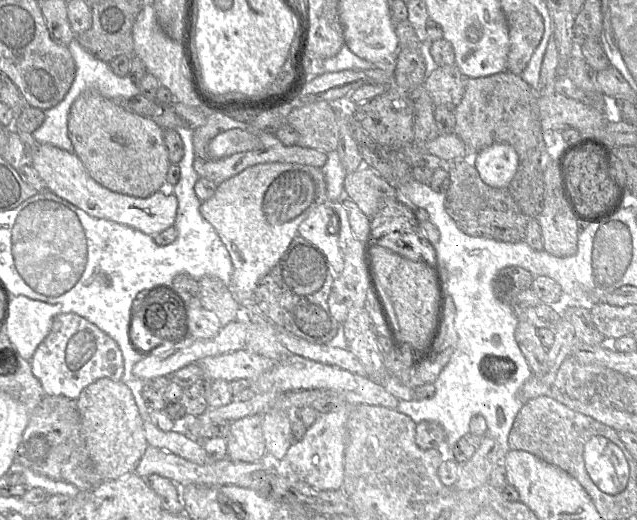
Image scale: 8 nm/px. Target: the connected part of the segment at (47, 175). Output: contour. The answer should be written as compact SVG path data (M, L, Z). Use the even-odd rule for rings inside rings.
M41 144L35 152L30 152L29 163L35 168L40 177L44 180L48 190L95 218L106 219L127 225L150 236L154 236L164 231L165 229L173 226L175 223L178 201L176 196L169 188L159 190L145 198L133 197L113 192L96 182L91 177L75 153L71 153L50 144Z

